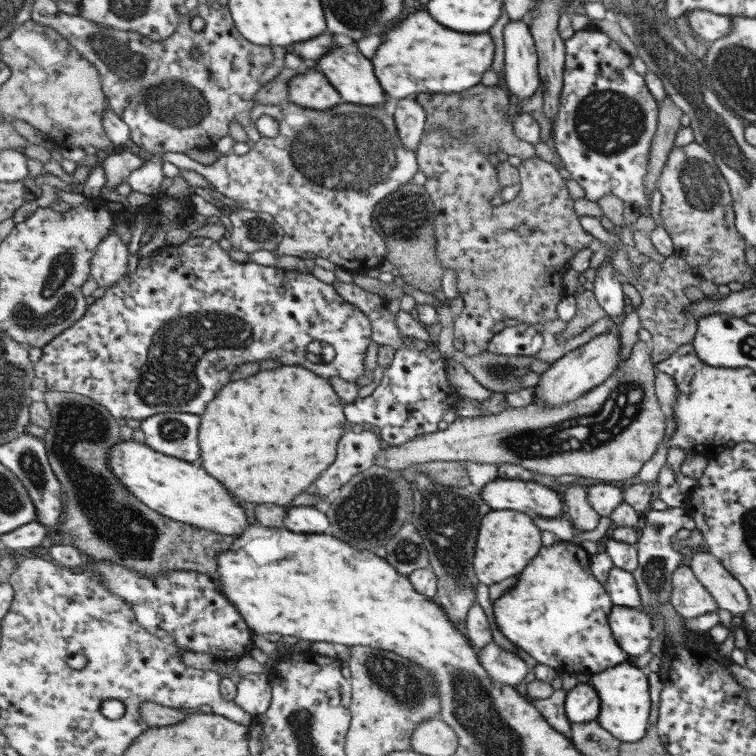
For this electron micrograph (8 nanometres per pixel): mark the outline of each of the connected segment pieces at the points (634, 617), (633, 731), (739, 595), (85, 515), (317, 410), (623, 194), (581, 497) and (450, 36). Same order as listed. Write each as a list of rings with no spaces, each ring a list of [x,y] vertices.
[[[615,605],[612,609],[610,628],[631,660],[647,654],[651,648],[654,633],[651,620],[641,608]]]
[[[627,661],[606,671],[591,674],[590,678],[602,700],[602,711],[598,718],[601,727],[622,742],[637,743],[641,740],[647,734],[651,720],[651,686],[647,671]]]
[[[691,530],[689,538],[684,541],[687,546],[697,548],[689,558],[689,567],[707,593],[718,602],[719,609],[742,617],[749,610],[749,598],[742,585],[713,554],[704,549],[704,539],[699,531]]]
[[[44,392],[44,400],[52,414],[52,425],[46,434],[46,445],[50,463],[63,485],[64,514],[56,530],[72,535],[72,546],[80,548],[96,561],[115,561],[127,568],[135,569],[140,575],[151,580],[159,578],[164,572],[172,570],[196,570],[208,574],[211,579],[219,579],[219,555],[231,548],[237,536],[224,535],[203,527],[179,522],[155,512],[141,500],[135,498],[130,490],[117,478],[108,466],[110,450],[121,440],[121,426],[114,414],[91,397],[73,392]]]
[[[295,365],[283,366],[255,374],[241,382],[231,382],[215,396],[203,414],[203,428],[199,440],[203,448],[203,468],[217,480],[223,480],[227,488],[241,500],[257,504],[281,504],[287,506],[337,460],[337,448],[341,434],[345,434],[348,420],[345,404],[333,390],[328,379],[311,369]]]
[[[581,29],[566,42],[561,112],[555,120],[553,138],[565,169],[585,190],[587,199],[599,202],[606,194],[615,194],[641,210],[651,204],[651,192],[646,190],[644,183],[649,174],[651,148],[658,135],[660,105],[650,91],[646,77],[633,68],[631,58],[615,40],[599,30]]]
[[[573,484],[564,492],[563,499],[565,510],[579,532],[595,530],[599,526],[601,515],[588,500],[587,486]]]
[[[417,12],[385,34],[373,64],[386,94],[401,100],[422,93],[449,95],[469,90],[491,70],[493,56],[495,42],[489,32],[453,32],[433,20],[429,12]]]

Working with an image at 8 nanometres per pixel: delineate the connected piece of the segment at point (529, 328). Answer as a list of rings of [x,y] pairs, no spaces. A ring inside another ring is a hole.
[[[519,323],[494,335],[487,350],[505,356],[533,356],[543,350],[543,346],[545,338],[535,325]]]

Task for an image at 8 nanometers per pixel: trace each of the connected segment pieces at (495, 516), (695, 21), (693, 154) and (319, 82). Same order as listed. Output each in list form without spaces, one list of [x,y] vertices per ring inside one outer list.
[[[493,509],[483,518],[479,544],[476,544],[475,572],[479,581],[487,586],[518,576],[542,550],[542,528],[534,516],[513,509]]]
[[[705,9],[686,11],[684,19],[699,38],[709,43],[725,36],[731,30],[730,17],[721,16]]]
[[[694,141],[685,146],[675,147],[669,155],[667,165],[661,174],[658,188],[662,195],[661,213],[663,227],[670,235],[674,244],[674,254],[682,258],[691,268],[695,268],[701,279],[709,280],[713,284],[727,284],[739,282],[740,284],[754,280],[754,269],[745,264],[745,242],[734,227],[734,212],[727,182],[719,173],[717,162],[713,154]]]
[[[319,69],[305,70],[287,82],[287,99],[294,104],[313,110],[331,110],[344,102],[338,89]]]

